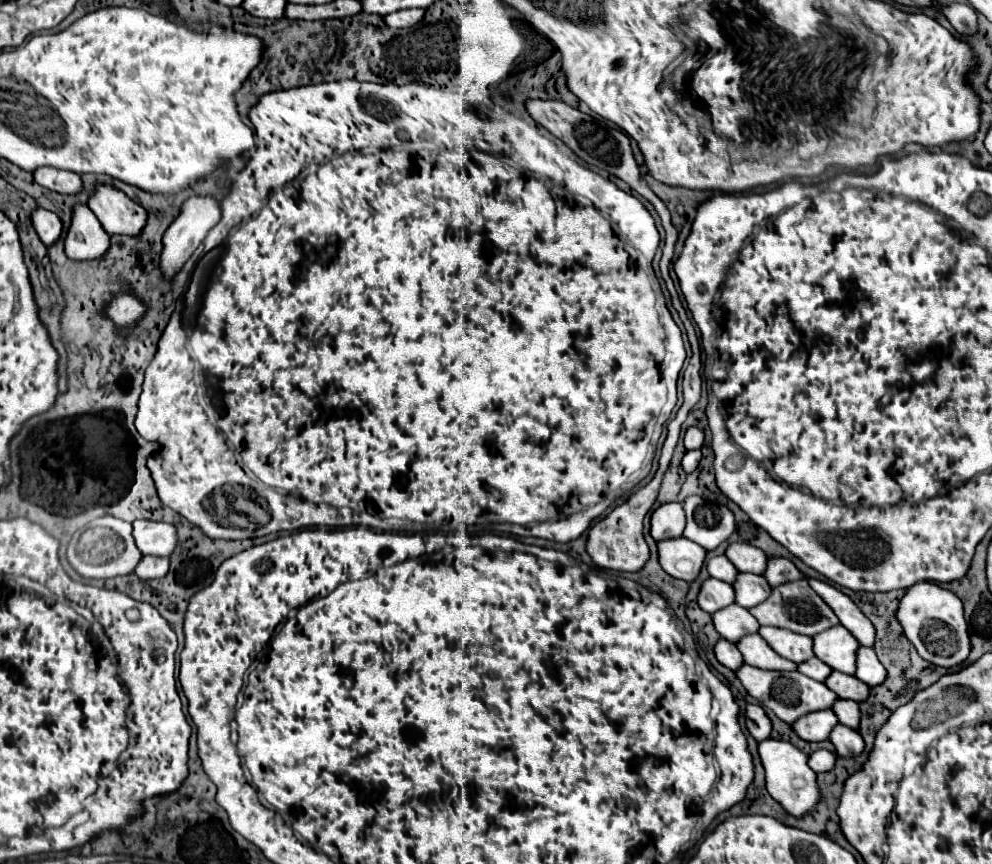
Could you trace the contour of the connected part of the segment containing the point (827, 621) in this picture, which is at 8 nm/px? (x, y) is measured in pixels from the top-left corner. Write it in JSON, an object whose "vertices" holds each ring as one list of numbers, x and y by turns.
{"vertices":[[795,580,795,582,787,582,787,584,779,584,771,590,769,598,753,608,749,608,749,612,757,618,757,622,761,626,777,626,777,628,787,628,791,632,797,634,805,634,805,636,815,636,831,626,837,626,839,620,837,616,833,616,833,612,829,610,827,604,823,604,823,600,809,588,807,580]]}

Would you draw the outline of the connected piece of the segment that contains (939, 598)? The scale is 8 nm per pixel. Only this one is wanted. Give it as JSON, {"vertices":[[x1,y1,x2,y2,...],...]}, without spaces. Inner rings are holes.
{"vertices":[[919,582,905,592,895,616,903,628,903,634,917,648,923,660,935,666,953,668,953,666,959,666,969,656,971,644,969,644,967,622,963,618,961,600,957,600,953,592,933,582]]}

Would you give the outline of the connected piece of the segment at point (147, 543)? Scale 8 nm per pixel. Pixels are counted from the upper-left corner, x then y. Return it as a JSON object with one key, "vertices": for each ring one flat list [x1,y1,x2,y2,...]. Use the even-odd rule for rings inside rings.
{"vertices":[[135,520,133,540,141,554,153,554,165,558,169,556,169,552,173,552,173,546,177,546,175,526,153,520]]}

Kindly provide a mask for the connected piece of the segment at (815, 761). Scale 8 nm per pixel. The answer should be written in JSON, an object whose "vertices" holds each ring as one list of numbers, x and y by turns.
{"vertices":[[817,750,817,752,813,752,813,754,809,754,809,768,813,770,813,772,827,772,829,768,833,768,833,764,835,764,835,754,833,752,829,752,829,750]]}

